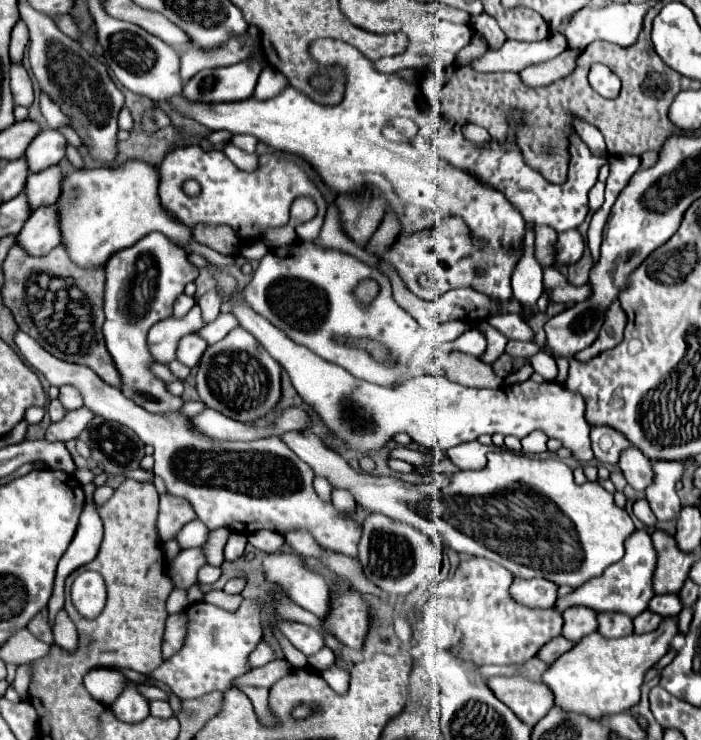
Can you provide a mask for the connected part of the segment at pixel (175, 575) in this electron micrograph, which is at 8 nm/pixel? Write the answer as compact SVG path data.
M200 548L194 550L182 550L174 562L170 562L170 578L174 582L174 588L190 588L196 582L196 572L200 566L206 564L206 558Z

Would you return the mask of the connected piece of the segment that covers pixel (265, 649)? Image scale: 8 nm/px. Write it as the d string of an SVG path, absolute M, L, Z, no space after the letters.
M262 640L262 642L256 646L256 650L248 656L250 668L258 668L258 666L270 662L270 660L274 660L274 652L270 650L270 646L268 646L264 640Z

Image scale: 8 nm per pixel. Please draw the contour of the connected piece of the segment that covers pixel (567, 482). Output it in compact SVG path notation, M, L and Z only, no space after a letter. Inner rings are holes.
M286 432L282 436L286 446L296 452L296 456L306 462L316 476L326 478L332 488L348 490L354 500L368 512L384 514L392 520L400 520L404 524L414 526L416 530L428 536L428 518L432 518L438 534L444 544L460 554L480 556L502 564L516 578L544 578L558 586L566 584L570 588L578 588L584 582L602 576L602 572L624 558L624 542L634 534L634 520L626 510L614 504L614 496L604 490L598 482L586 482L578 486L572 478L572 470L554 458L536 460L536 458L520 458L514 454L488 454L488 464L484 470L460 470L450 482L446 480L442 486L438 484L408 484L394 476L374 476L368 472L354 470L340 454L332 452L324 446L324 442L310 432Z

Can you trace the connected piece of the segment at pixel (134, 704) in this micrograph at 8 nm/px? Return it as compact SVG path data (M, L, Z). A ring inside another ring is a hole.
M130 682L122 694L118 696L118 700L110 706L112 712L116 712L116 718L122 720L122 722L128 722L128 724L134 724L138 720L144 720L146 716L150 716L150 706L148 706L148 700L144 700L134 684Z

